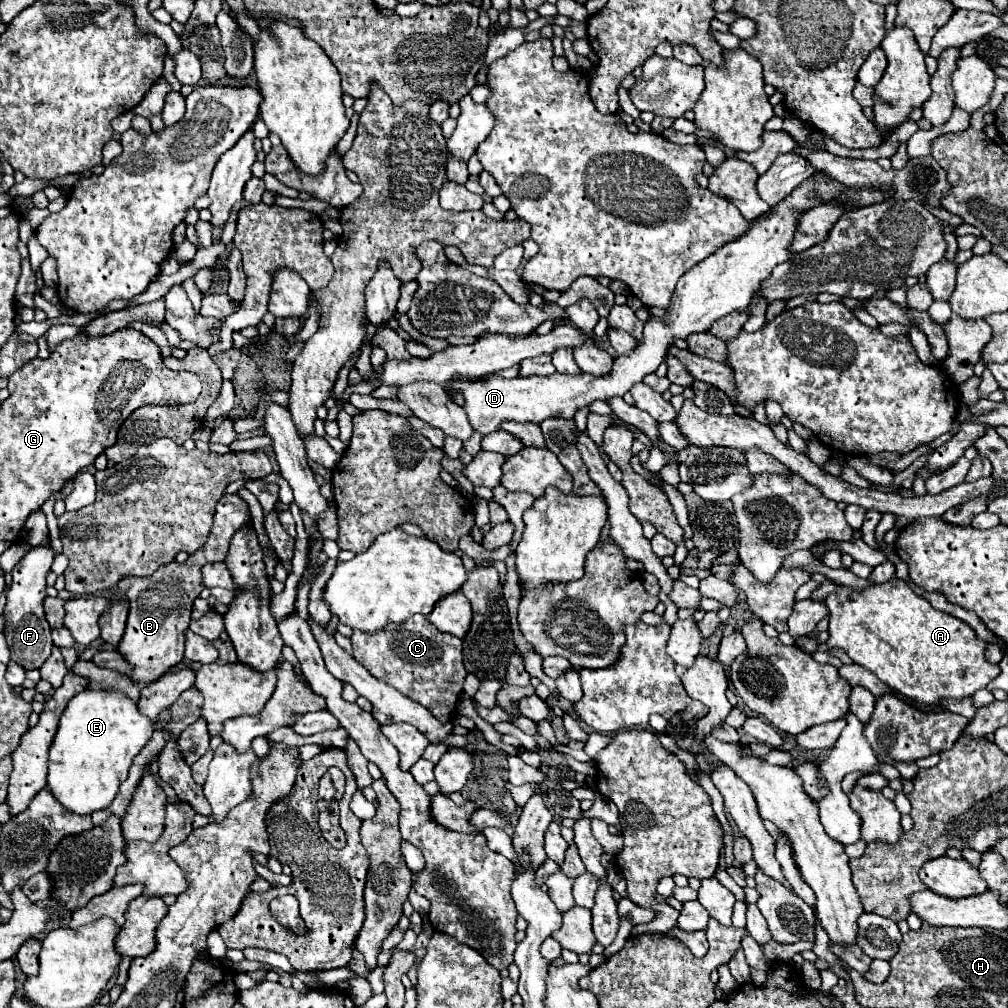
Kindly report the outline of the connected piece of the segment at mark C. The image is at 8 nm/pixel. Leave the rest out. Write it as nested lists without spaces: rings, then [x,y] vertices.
[[[415,614],[403,626],[387,626],[375,636],[355,630],[351,642],[355,660],[375,678],[393,686],[403,696],[423,704],[437,720],[449,722],[455,716],[467,674],[461,654],[463,642],[457,636],[441,634],[423,614]]]

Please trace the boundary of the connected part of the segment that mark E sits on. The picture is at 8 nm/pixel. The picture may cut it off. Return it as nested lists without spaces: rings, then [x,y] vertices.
[[[83,690],[67,704],[55,740],[49,748],[47,790],[53,798],[75,814],[105,810],[127,778],[133,758],[143,750],[153,734],[153,724],[141,716],[135,702],[121,692]]]

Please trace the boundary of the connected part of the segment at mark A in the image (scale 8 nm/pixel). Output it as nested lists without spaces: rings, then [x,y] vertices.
[[[891,578],[889,582],[875,584],[861,592],[851,588],[837,588],[825,598],[825,604],[829,608],[827,646],[843,648],[855,664],[871,670],[881,682],[919,706],[935,708],[941,706],[943,698],[969,698],[977,690],[985,688],[1001,672],[997,664],[985,660],[985,642],[975,634],[971,626],[955,616],[935,610],[925,598],[917,596],[899,578]]]

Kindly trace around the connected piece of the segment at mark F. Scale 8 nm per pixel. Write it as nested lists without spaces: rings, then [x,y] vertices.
[[[49,544],[35,546],[25,552],[19,564],[13,568],[13,582],[7,590],[7,606],[5,606],[5,636],[11,650],[11,660],[21,664],[23,668],[41,668],[53,648],[51,640],[51,626],[43,614],[43,600],[45,600],[45,576],[51,570],[55,558],[55,550]]]

